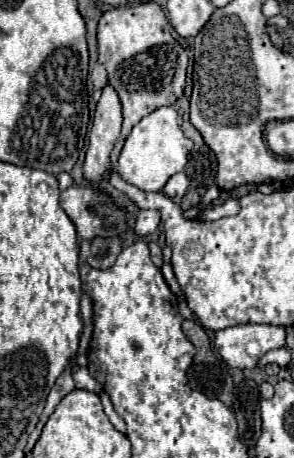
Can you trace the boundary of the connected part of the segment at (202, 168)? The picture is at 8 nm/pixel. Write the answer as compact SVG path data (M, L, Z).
M183 123L181 131L195 143L191 149L185 173L189 175L191 189L195 189L199 195L203 195L207 191L207 187L211 187L215 183L217 159L215 159L213 151L207 147L207 143L203 141L201 133L191 123Z

